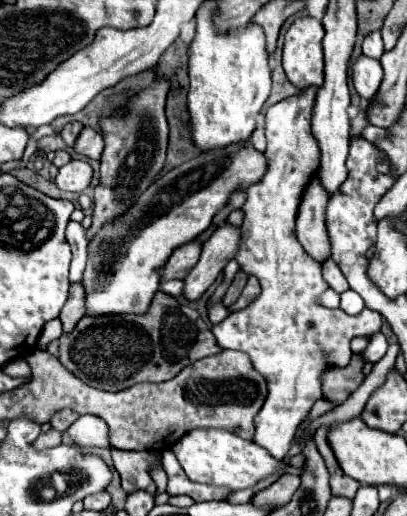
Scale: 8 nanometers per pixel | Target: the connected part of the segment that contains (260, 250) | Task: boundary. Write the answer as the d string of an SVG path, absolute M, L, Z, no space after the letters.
M311 86L309 90L305 88L301 94L289 96L273 104L265 114L265 136L267 136L265 156L267 156L269 168L267 168L267 174L247 190L247 202L243 204L245 220L241 226L243 242L235 256L243 272L257 276L261 284L261 296L255 298L245 310L231 312L221 324L213 326L213 334L219 346L227 350L245 352L251 358L251 364L255 366L255 370L267 380L267 398L255 418L257 430L255 430L253 442L267 448L271 456L275 456L277 460L283 460L287 456L297 426L303 422L311 406L321 398L319 376L323 368L327 364L347 366L353 354L349 348L351 338L381 330L381 314L375 310L363 308L361 314L351 316L339 308L337 310L323 308L317 302L319 296L327 290L327 282L321 276L321 264L305 252L305 248L299 244L295 236L295 214L301 200L301 192L319 166L319 144L311 132L311 114L313 114L317 90L319 90L317 86Z

